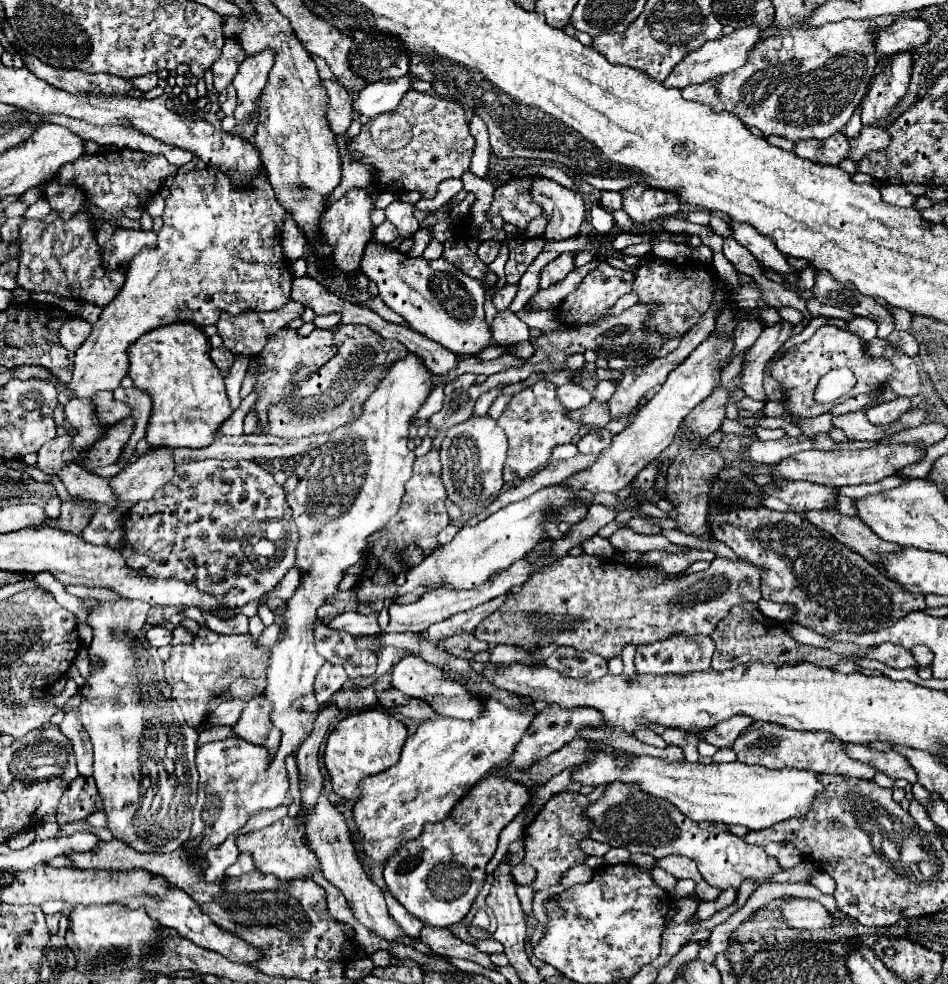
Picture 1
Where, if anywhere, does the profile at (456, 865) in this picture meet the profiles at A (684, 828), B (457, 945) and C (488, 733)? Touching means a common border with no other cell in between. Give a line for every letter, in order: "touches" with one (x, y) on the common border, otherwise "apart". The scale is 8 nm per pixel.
A: apart
B: touches (435, 926)
C: touches (436, 821)

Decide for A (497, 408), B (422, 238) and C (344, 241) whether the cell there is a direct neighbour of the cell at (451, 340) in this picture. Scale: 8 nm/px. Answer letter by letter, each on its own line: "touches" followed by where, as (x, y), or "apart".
A: apart
B: touches (411, 256)
C: touches (362, 252)

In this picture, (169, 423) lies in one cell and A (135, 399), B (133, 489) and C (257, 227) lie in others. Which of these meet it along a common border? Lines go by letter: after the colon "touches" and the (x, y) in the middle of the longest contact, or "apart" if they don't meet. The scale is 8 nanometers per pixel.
A: touches (151, 406)
B: touches (163, 447)
C: touches (154, 329)

